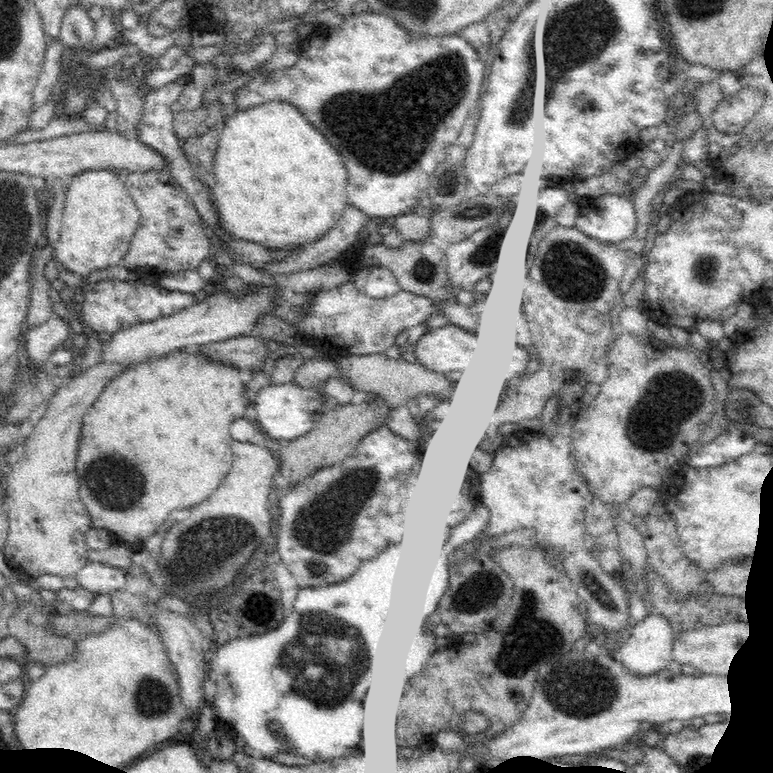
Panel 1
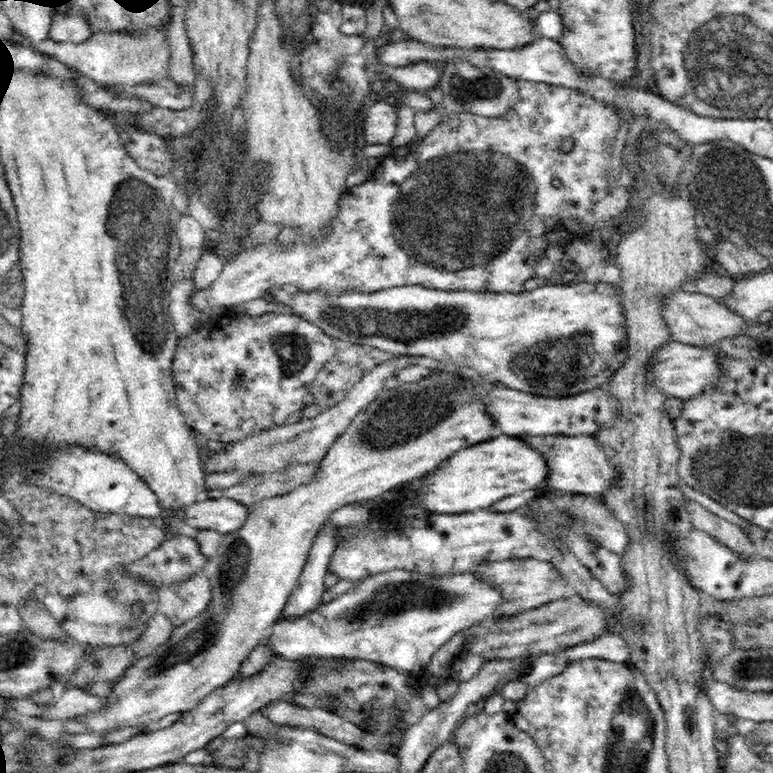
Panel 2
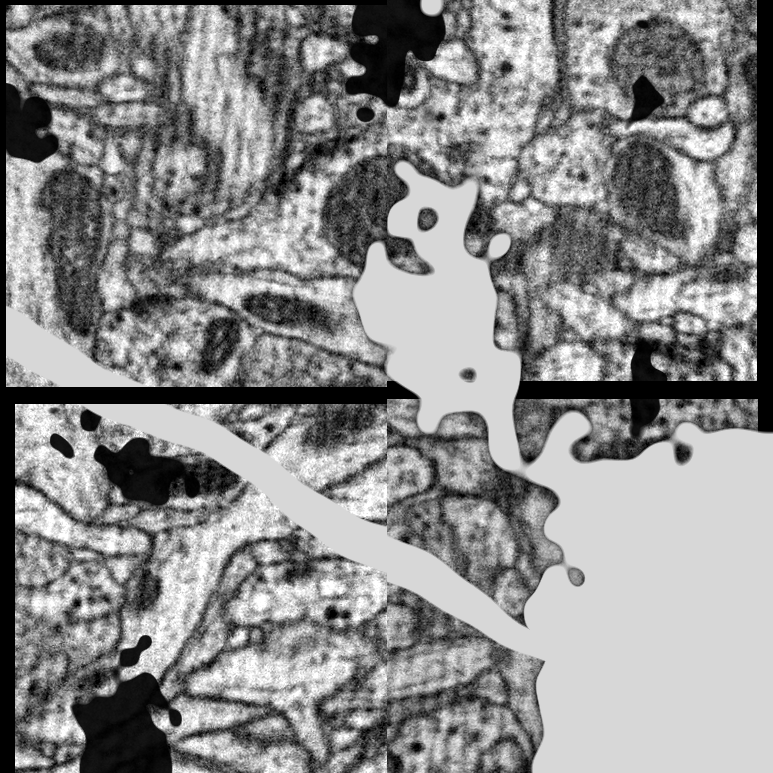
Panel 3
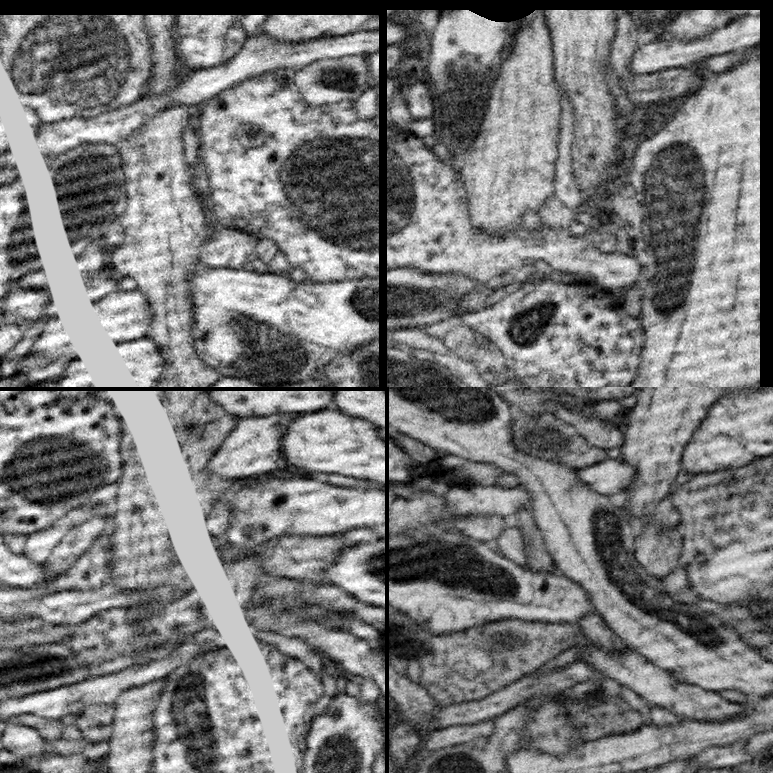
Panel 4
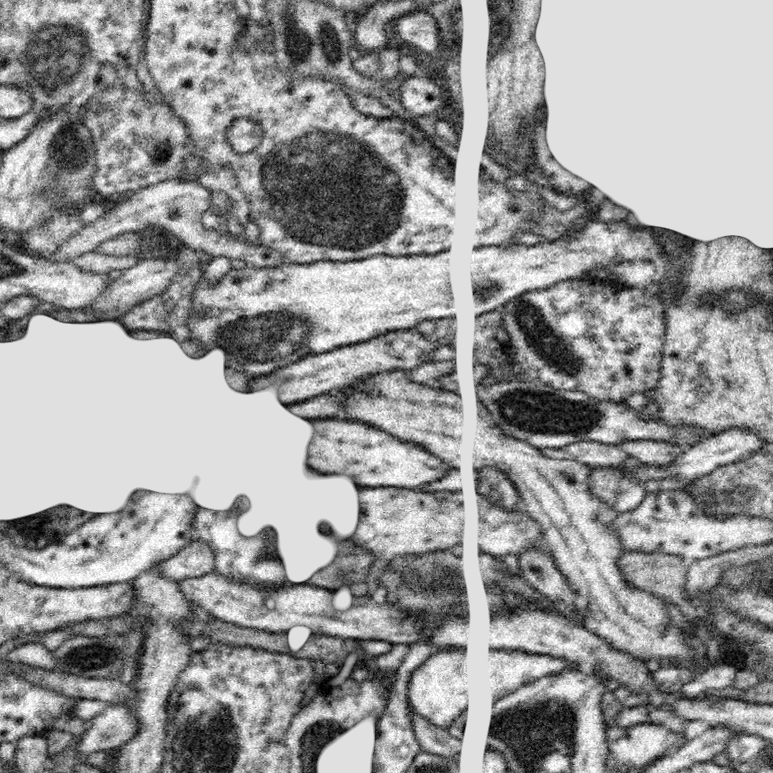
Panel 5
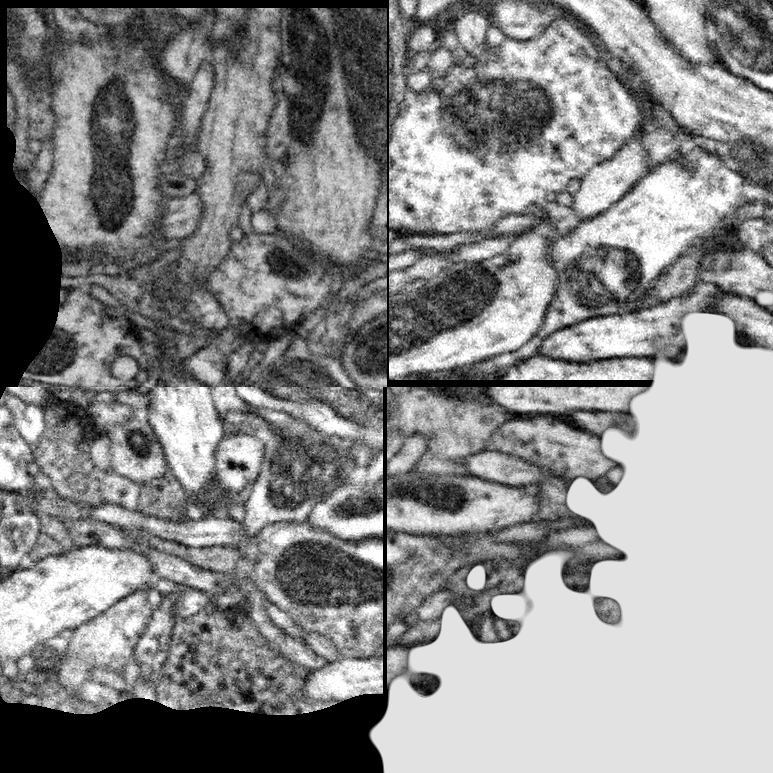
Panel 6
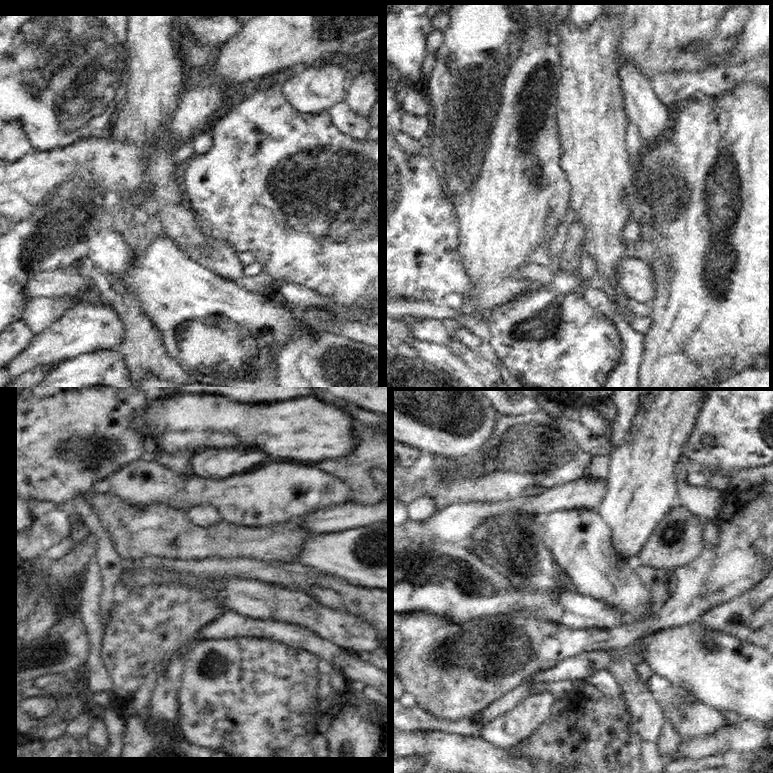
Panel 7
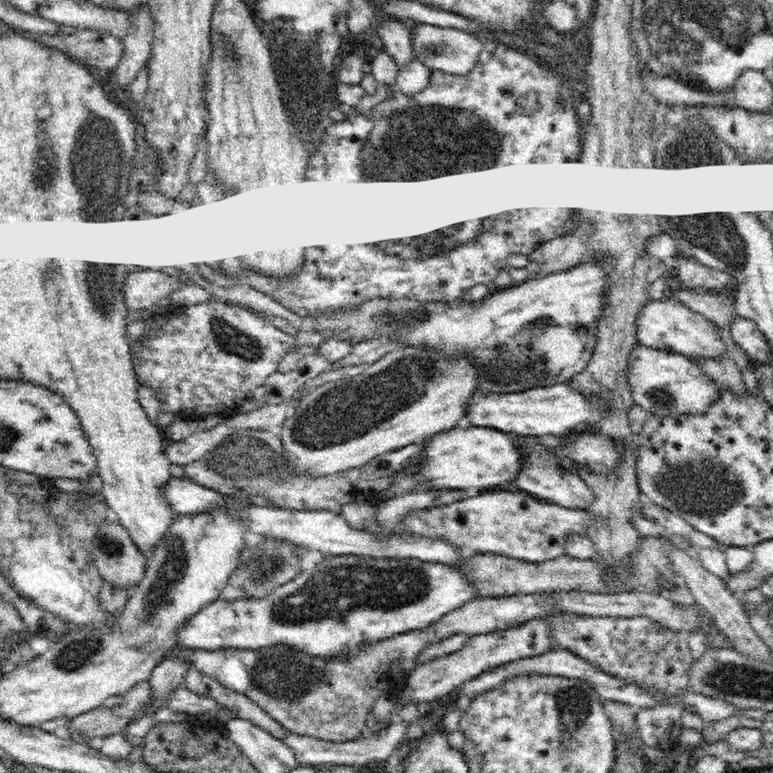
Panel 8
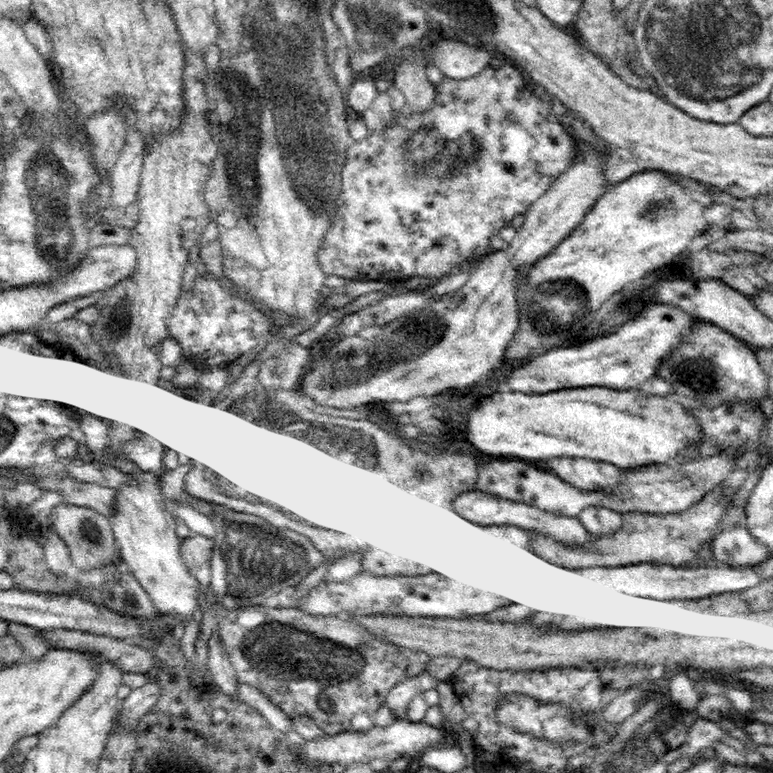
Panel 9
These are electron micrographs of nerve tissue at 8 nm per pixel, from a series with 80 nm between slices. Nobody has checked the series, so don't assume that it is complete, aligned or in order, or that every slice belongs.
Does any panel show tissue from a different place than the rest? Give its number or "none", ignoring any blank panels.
1

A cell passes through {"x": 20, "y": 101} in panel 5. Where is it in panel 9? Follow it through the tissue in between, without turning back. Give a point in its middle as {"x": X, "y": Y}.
{"x": 763, "y": 119}

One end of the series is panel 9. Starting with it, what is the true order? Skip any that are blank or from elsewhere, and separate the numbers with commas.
9, 6, 7, 8, 4, 2, 3, 5

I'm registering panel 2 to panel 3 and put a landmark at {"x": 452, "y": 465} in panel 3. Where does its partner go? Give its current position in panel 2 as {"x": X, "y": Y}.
{"x": 551, "y": 459}

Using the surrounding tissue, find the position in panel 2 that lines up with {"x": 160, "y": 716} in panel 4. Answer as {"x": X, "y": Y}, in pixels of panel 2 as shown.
{"x": 662, "y": 724}

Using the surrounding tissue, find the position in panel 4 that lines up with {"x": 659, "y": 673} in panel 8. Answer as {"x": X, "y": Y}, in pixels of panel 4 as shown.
{"x": 99, "y": 664}

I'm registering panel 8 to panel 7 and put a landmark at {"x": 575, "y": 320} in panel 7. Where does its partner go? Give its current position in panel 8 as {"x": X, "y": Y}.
{"x": 192, "y": 335}

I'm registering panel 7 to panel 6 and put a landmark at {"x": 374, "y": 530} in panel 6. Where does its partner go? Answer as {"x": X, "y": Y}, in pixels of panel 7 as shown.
{"x": 439, "y": 601}

